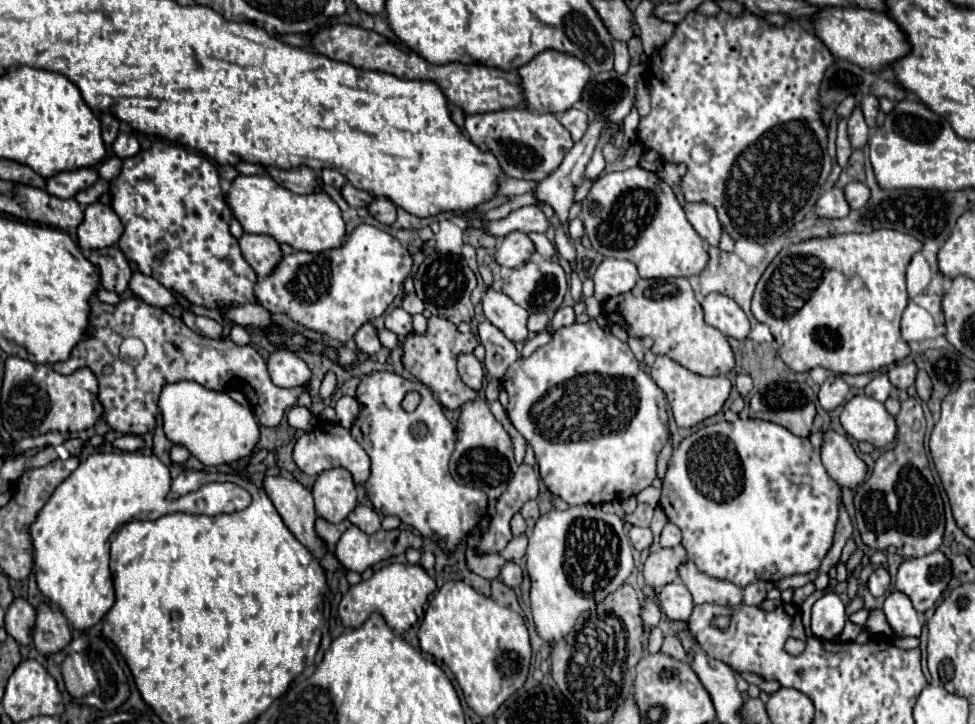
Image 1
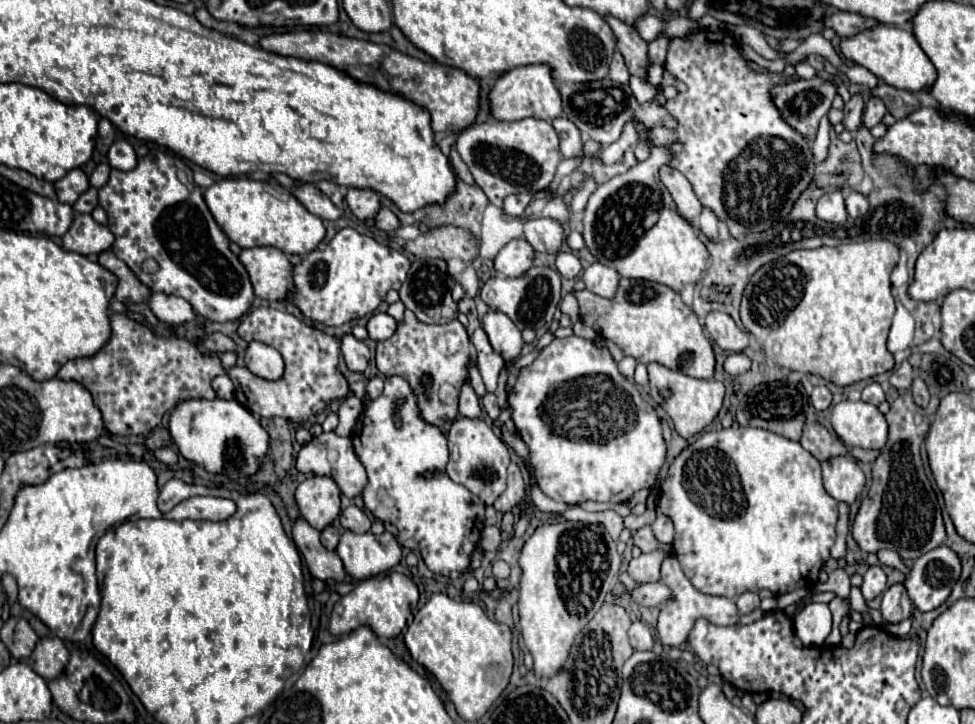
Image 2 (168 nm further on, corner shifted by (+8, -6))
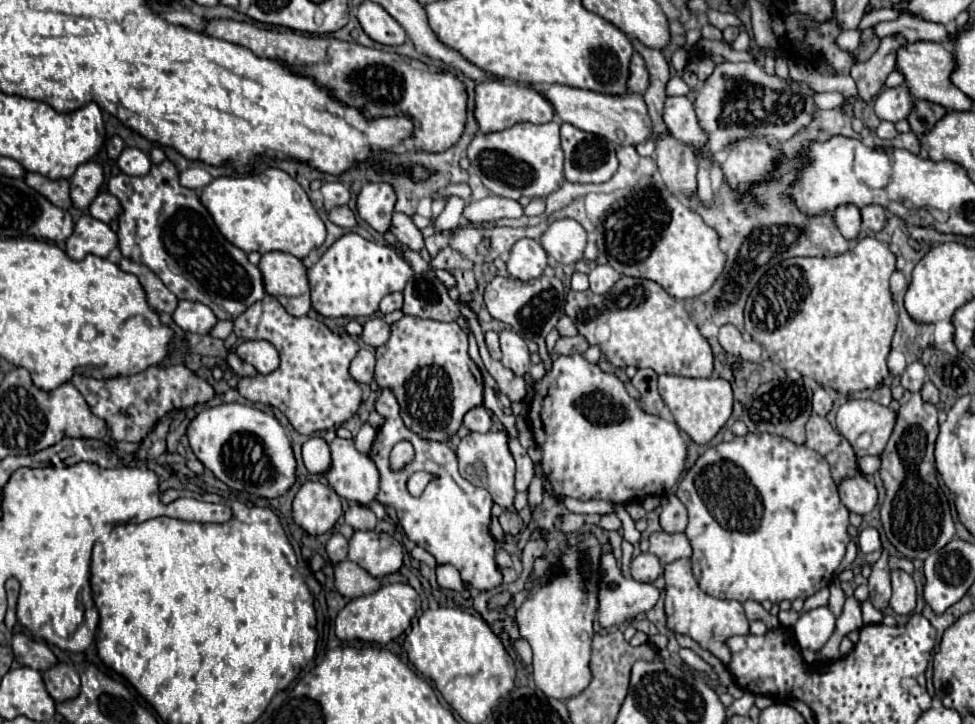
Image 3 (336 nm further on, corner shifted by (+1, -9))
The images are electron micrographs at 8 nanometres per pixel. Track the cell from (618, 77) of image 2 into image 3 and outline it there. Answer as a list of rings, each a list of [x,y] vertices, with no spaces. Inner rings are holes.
[[[634,53],[632,55],[632,61],[630,61],[628,89],[630,89],[630,93],[644,95],[644,91],[648,89],[648,85],[650,85],[650,75],[646,73],[646,65],[642,61],[642,55],[640,53]]]

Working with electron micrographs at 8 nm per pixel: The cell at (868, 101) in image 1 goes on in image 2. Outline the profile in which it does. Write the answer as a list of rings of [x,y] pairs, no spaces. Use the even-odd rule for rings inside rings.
[[[869,98],[869,102],[865,104],[865,112],[863,112],[863,126],[865,128],[873,128],[881,122],[881,118],[885,116],[885,106],[879,98]]]

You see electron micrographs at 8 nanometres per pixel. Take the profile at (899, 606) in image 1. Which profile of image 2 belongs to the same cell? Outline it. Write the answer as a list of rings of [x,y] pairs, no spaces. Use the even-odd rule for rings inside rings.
[[[893,584],[885,594],[881,602],[881,616],[887,624],[899,624],[905,620],[913,610],[913,604],[903,588],[903,584]]]

